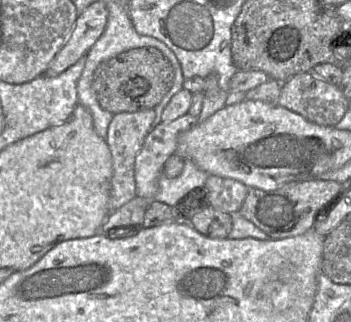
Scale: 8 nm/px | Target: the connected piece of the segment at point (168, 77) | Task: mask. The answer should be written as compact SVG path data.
M155 47L133 48L102 62L95 70L93 89L102 109L118 114L155 108L171 89L175 70L170 60Z

